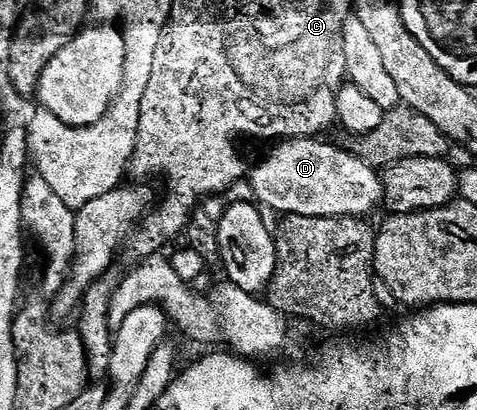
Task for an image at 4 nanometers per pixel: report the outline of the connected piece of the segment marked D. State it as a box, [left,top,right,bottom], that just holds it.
[252,137,383,218]

